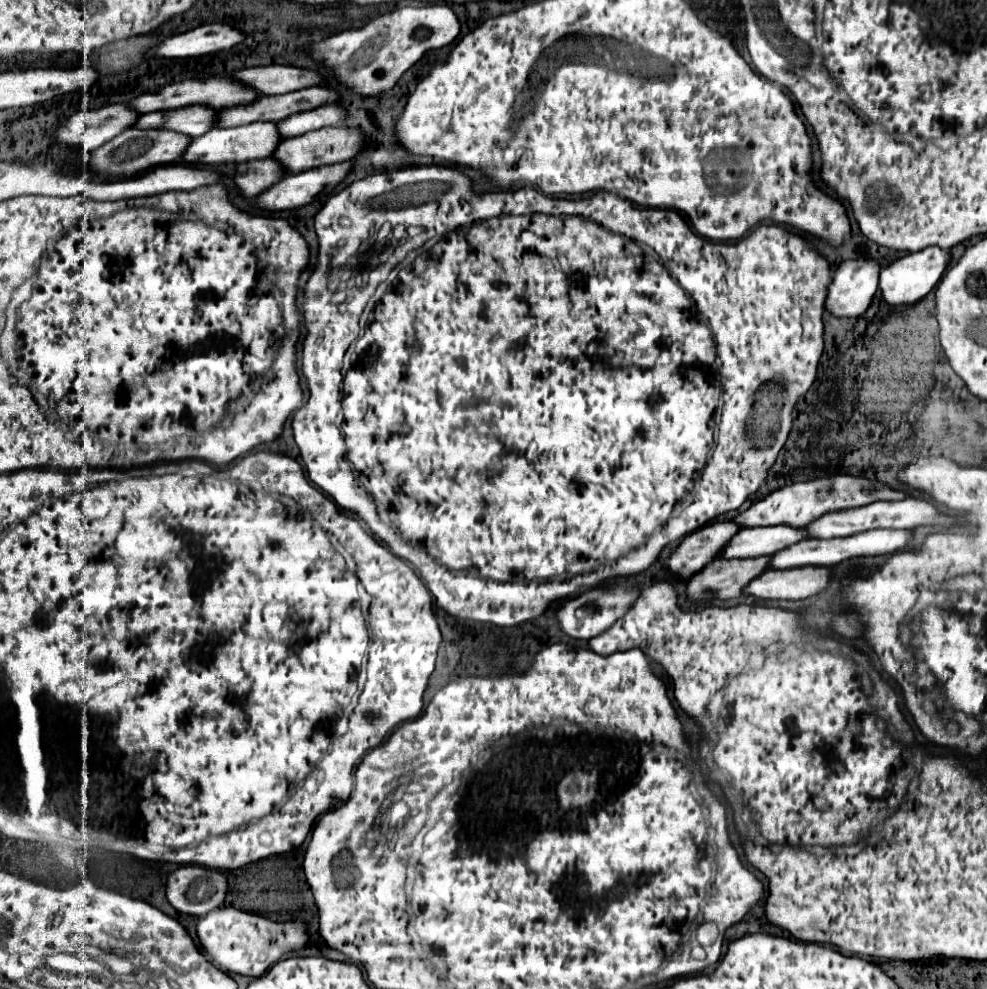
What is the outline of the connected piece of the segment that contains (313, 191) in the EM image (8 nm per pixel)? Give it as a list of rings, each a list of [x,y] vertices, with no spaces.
[[[353,162],[331,164],[323,168],[305,170],[299,174],[289,174],[271,186],[267,192],[255,198],[255,204],[265,210],[291,210],[309,204],[325,188],[339,186],[347,174],[353,170]]]

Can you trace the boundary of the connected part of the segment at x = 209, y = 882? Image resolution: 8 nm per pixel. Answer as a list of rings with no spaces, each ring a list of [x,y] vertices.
[[[183,866],[169,876],[167,898],[173,908],[191,916],[205,916],[219,908],[229,892],[227,878],[211,868]]]

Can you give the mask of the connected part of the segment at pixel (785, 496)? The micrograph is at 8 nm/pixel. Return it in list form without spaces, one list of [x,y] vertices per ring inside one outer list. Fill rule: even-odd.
[[[835,474],[835,476],[817,478],[817,480],[809,480],[809,482],[797,482],[797,484],[785,486],[785,488],[779,488],[779,490],[771,492],[767,498],[753,504],[747,512],[739,514],[735,518],[735,522],[739,526],[745,526],[745,528],[775,526],[775,524],[803,526],[803,524],[809,524],[811,520],[817,520],[819,516],[823,516],[827,512],[851,510],[857,506],[867,506],[867,504],[877,502],[877,500],[903,500],[903,498],[907,498],[907,494],[903,490],[895,490],[879,480]]]

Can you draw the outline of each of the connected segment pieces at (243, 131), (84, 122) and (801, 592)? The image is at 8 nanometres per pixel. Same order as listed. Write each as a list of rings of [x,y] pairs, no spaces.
[[[259,122],[239,128],[213,128],[211,132],[193,138],[191,146],[183,156],[183,162],[195,166],[215,166],[215,164],[243,162],[255,158],[271,158],[271,152],[275,152],[275,144],[279,144],[279,140],[283,140],[283,136],[275,132],[275,122]]]
[[[127,104],[103,106],[101,110],[77,112],[67,118],[55,132],[53,138],[65,146],[81,144],[87,152],[93,152],[103,142],[113,140],[119,132],[125,132],[129,126],[139,120],[139,112],[127,108]]]
[[[805,566],[767,570],[757,576],[743,592],[763,600],[803,600],[823,592],[829,586],[831,568]]]

